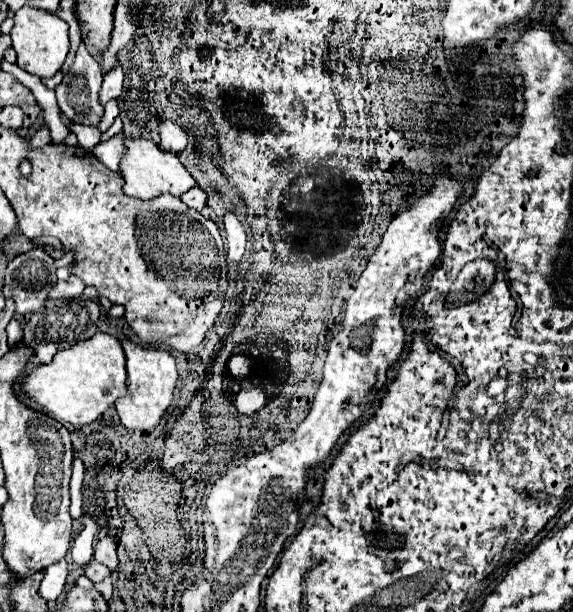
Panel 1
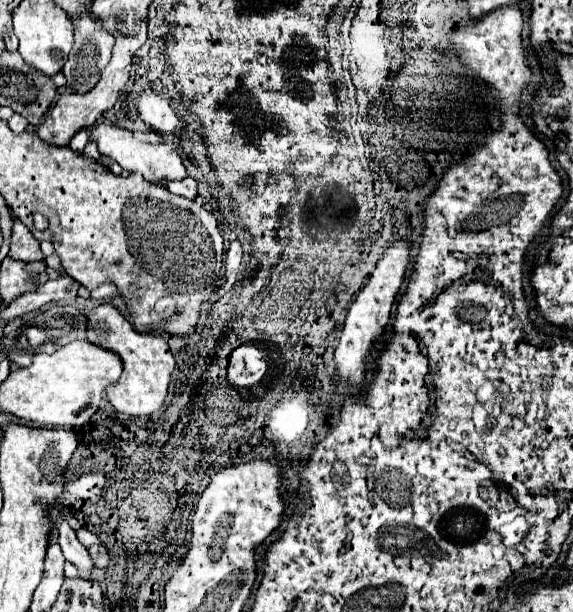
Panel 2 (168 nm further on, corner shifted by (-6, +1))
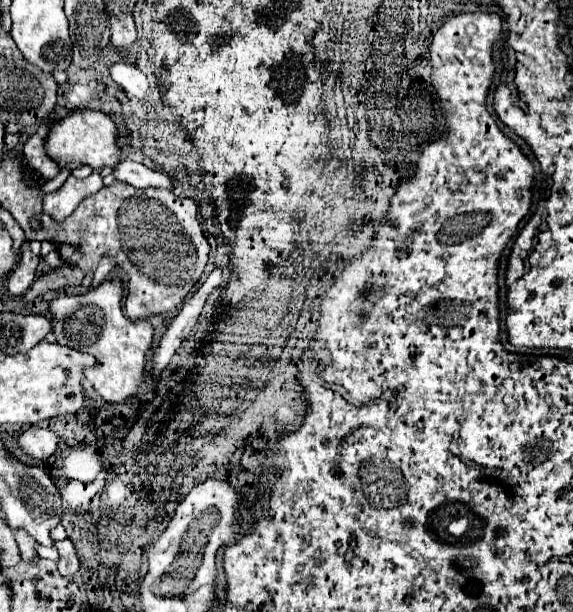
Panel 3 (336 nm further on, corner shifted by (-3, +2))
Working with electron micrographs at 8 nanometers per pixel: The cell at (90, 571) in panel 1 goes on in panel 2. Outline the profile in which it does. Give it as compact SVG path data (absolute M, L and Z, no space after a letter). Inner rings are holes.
M61 517L55 519L53 527L59 529L59 539L57 539L57 541L59 541L61 549L63 549L65 559L67 559L69 563L73 563L77 569L89 573L95 565L93 565L93 559L91 559L87 547L77 539L75 531L73 531L73 529L67 525L67 521L63 521Z

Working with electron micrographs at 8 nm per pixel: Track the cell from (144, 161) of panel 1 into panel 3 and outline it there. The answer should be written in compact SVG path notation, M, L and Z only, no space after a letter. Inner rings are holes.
M80 108L64 118L60 118L58 122L54 122L54 126L50 128L48 136L46 136L46 154L58 164L60 170L68 168L68 170L76 170L82 166L90 166L90 168L102 168L102 166L116 166L116 162L120 162L120 154L122 150L116 144L116 126L112 124L112 120L98 110L90 110L90 108Z

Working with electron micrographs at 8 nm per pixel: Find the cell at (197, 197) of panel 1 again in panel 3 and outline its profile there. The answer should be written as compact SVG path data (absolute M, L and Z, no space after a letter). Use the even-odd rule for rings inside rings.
M120 160L114 170L112 170L112 176L116 182L126 182L126 184L132 184L136 188L170 188L172 190L172 182L166 174L162 172L154 172L138 162L132 162L132 160Z

